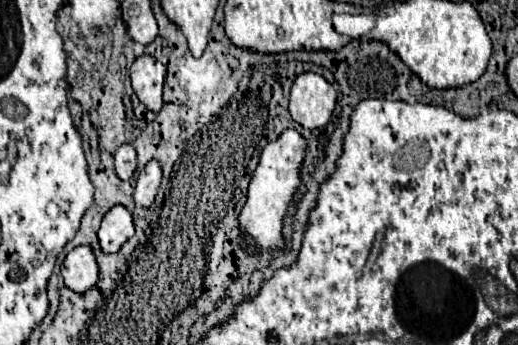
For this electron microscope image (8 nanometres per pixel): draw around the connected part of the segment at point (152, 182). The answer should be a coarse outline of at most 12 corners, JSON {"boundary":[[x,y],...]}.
{"boundary":[[149,161],[137,177],[133,191],[137,207],[155,201],[161,167]]}

